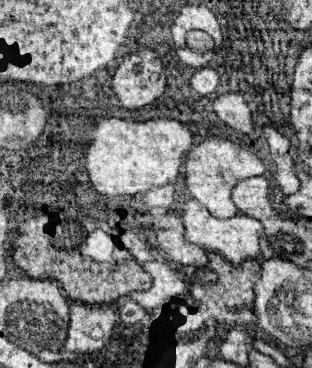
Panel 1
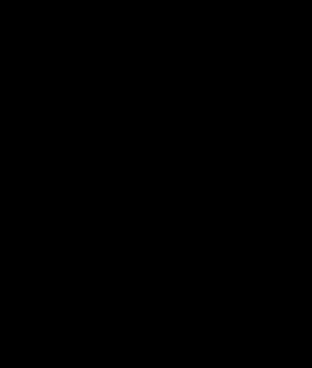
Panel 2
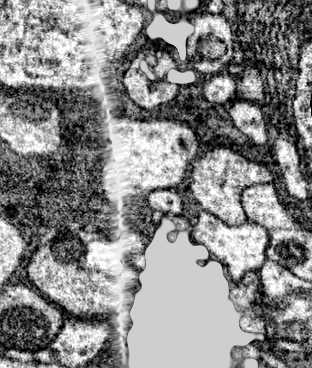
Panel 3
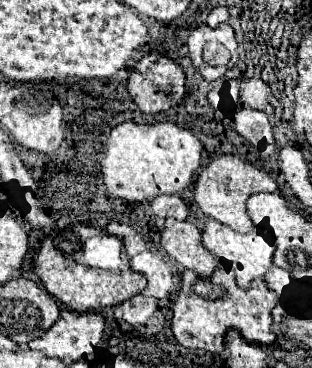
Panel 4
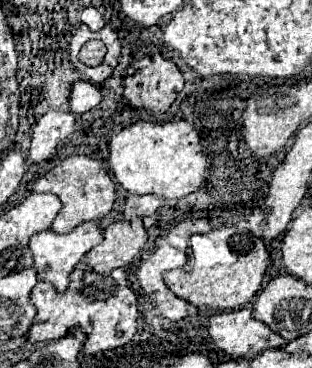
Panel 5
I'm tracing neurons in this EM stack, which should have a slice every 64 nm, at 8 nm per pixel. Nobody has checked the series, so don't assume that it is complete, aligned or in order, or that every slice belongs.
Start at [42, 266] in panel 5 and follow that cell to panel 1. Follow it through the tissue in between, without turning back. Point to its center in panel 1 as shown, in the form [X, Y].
[238, 239]

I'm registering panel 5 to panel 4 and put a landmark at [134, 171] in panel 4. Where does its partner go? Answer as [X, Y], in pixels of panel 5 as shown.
[177, 171]

